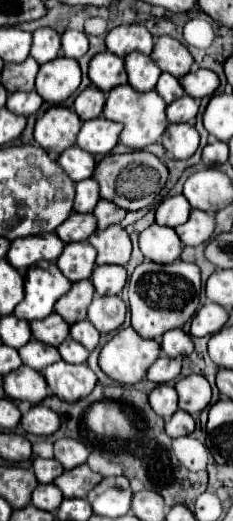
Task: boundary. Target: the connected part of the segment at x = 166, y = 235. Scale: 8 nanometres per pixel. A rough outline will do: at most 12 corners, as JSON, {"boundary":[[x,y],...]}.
{"boundary":[[158,223],[140,233],[144,257],[172,263],[182,253],[176,231]]}

